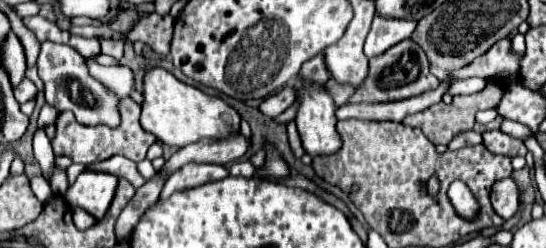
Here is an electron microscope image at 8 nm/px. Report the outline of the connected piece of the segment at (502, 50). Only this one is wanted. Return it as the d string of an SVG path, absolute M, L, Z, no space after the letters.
M504 38L500 42L496 42L486 54L478 56L472 64L468 64L466 68L450 74L450 78L454 76L462 76L462 78L468 78L468 76L482 76L482 78L488 78L488 76L494 76L498 72L510 72L514 78L518 78L520 74L520 62L522 62L522 56L516 56L512 54L512 42L510 38Z

